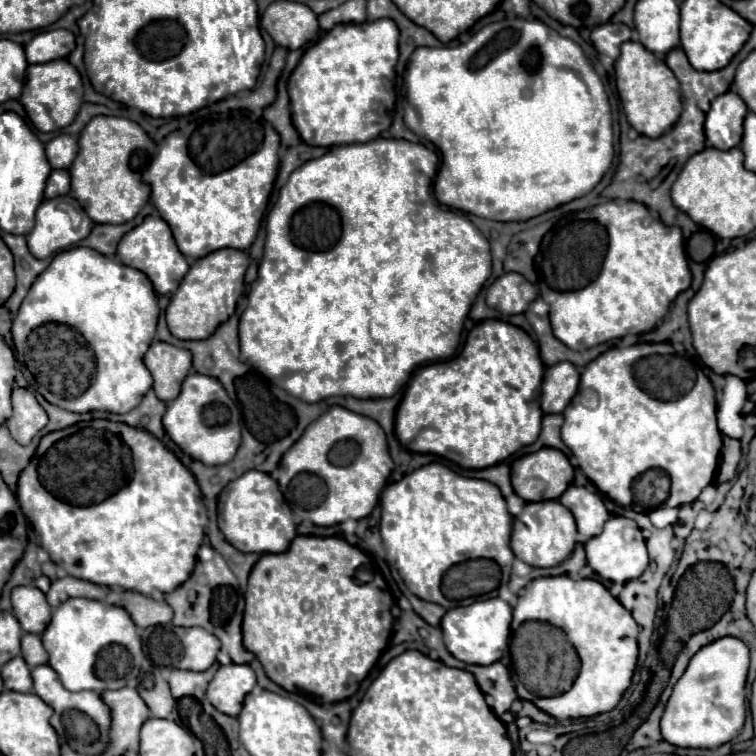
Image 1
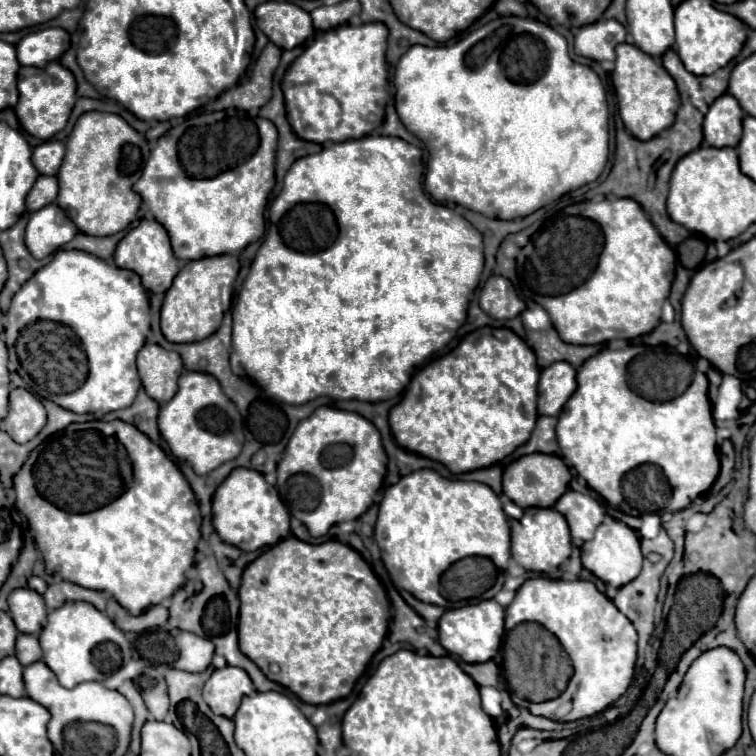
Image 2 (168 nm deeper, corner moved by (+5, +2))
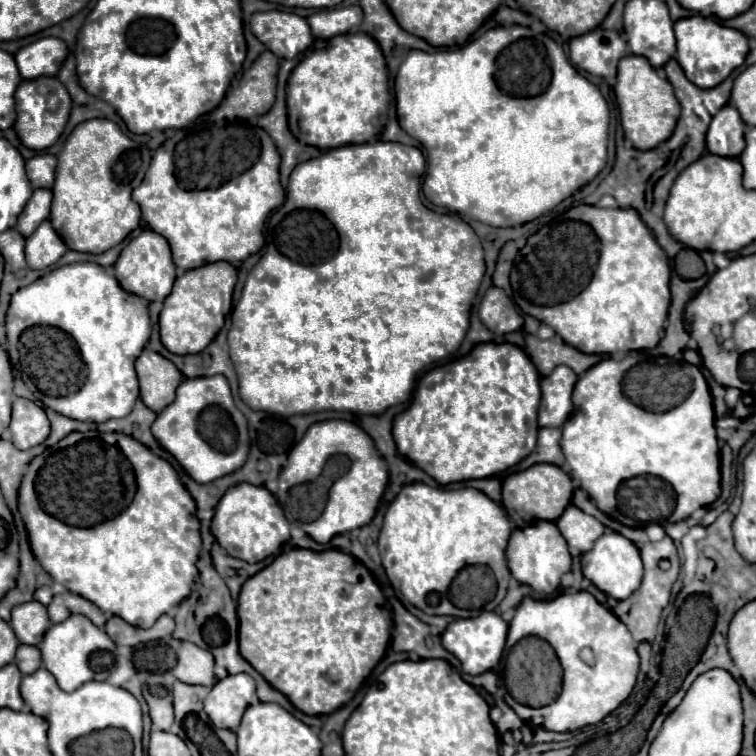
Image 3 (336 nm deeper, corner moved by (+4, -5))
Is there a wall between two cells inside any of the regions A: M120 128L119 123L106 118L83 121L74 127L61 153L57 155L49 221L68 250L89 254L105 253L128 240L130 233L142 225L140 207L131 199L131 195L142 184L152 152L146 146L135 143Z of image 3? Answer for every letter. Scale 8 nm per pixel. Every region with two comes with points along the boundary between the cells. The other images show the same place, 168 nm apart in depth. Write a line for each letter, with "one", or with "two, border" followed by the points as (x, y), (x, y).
A: one

